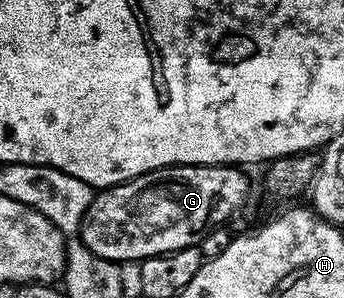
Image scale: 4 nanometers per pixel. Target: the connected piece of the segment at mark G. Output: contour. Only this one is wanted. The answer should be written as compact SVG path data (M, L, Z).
M171 165L138 175L121 185L110 185L93 196L80 221L79 240L94 255L117 263L139 263L154 255L199 246L200 238L211 229L223 226L227 217L234 216L243 207L248 197L248 177L244 173L247 172L243 168L230 165Z

